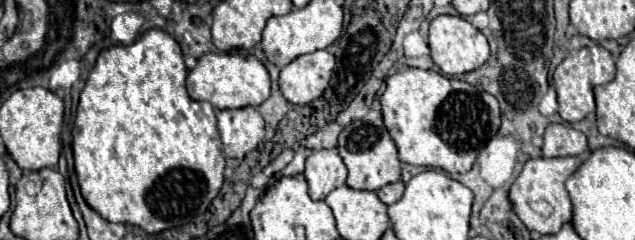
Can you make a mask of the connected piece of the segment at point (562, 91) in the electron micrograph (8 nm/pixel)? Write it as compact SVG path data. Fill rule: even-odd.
M593 45L593 47L583 47L579 51L575 51L573 55L565 57L555 73L553 73L553 87L557 91L557 99L559 99L559 115L569 121L569 123L577 123L581 121L587 113L595 111L595 99L593 99L593 87L595 85L603 85L609 83L615 77L615 59L613 55L601 47L601 45Z

